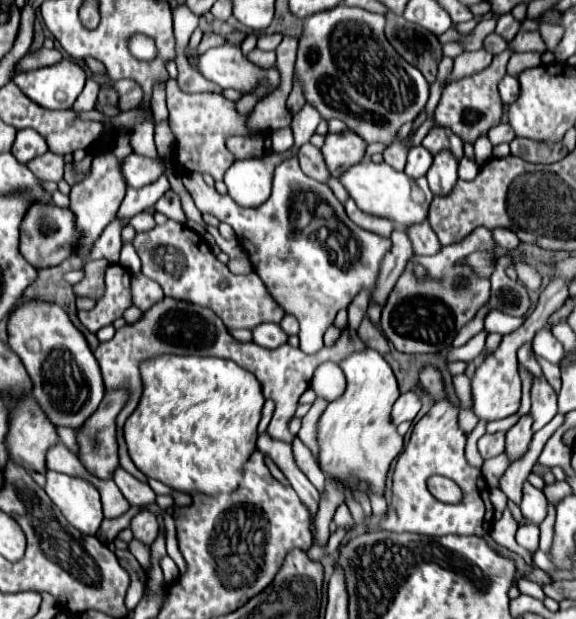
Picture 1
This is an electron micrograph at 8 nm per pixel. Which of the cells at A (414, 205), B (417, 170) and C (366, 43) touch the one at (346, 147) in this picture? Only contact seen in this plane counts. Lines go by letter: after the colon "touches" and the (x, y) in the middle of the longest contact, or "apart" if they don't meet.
A: touches (350, 167)
B: apart
C: touches (358, 135)

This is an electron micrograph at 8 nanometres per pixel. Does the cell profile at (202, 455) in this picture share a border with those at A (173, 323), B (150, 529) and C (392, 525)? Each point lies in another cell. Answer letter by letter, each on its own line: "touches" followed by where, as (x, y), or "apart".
A: touches (194, 355)
B: apart
C: apart

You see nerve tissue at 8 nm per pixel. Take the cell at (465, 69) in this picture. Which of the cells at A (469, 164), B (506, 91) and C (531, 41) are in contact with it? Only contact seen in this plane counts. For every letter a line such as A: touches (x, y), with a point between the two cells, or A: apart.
A: apart
B: apart
C: apart

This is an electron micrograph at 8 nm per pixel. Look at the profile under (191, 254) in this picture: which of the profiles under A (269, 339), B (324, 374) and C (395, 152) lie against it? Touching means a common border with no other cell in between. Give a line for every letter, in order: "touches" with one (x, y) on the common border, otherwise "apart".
A: touches (264, 322)
B: apart
C: apart

